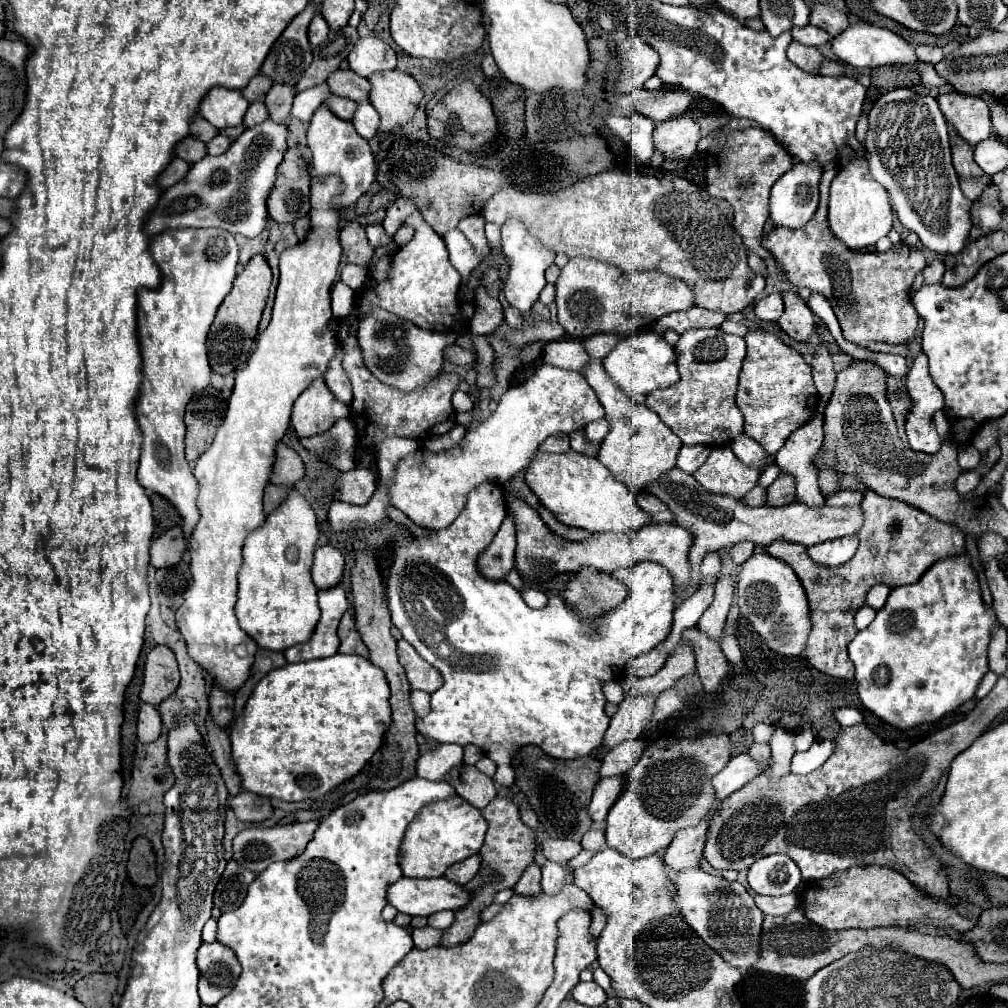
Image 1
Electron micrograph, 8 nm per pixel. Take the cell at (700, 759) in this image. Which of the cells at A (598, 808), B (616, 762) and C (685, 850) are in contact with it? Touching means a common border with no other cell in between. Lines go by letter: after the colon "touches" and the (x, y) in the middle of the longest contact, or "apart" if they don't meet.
A: touches (619, 797)
B: touches (637, 759)
C: touches (688, 826)

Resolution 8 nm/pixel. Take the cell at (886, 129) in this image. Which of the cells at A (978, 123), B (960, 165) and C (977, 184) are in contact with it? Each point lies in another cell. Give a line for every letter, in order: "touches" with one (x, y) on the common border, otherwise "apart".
A: touches (942, 112)
B: touches (951, 154)
C: touches (962, 191)

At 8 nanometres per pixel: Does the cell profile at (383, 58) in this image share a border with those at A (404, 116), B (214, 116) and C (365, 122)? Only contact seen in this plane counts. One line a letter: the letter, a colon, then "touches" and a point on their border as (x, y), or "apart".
A: touches (381, 71)
B: apart
C: apart

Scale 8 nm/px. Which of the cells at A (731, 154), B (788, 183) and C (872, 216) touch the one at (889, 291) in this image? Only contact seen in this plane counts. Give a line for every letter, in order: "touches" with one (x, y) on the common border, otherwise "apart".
A: touches (765, 247)
B: touches (814, 212)
C: touches (828, 224)

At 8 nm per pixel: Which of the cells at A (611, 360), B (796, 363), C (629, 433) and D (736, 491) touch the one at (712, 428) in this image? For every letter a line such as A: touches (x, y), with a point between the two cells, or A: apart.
A: touches (678, 373)
B: touches (737, 386)
C: touches (664, 423)
D: touches (720, 445)

